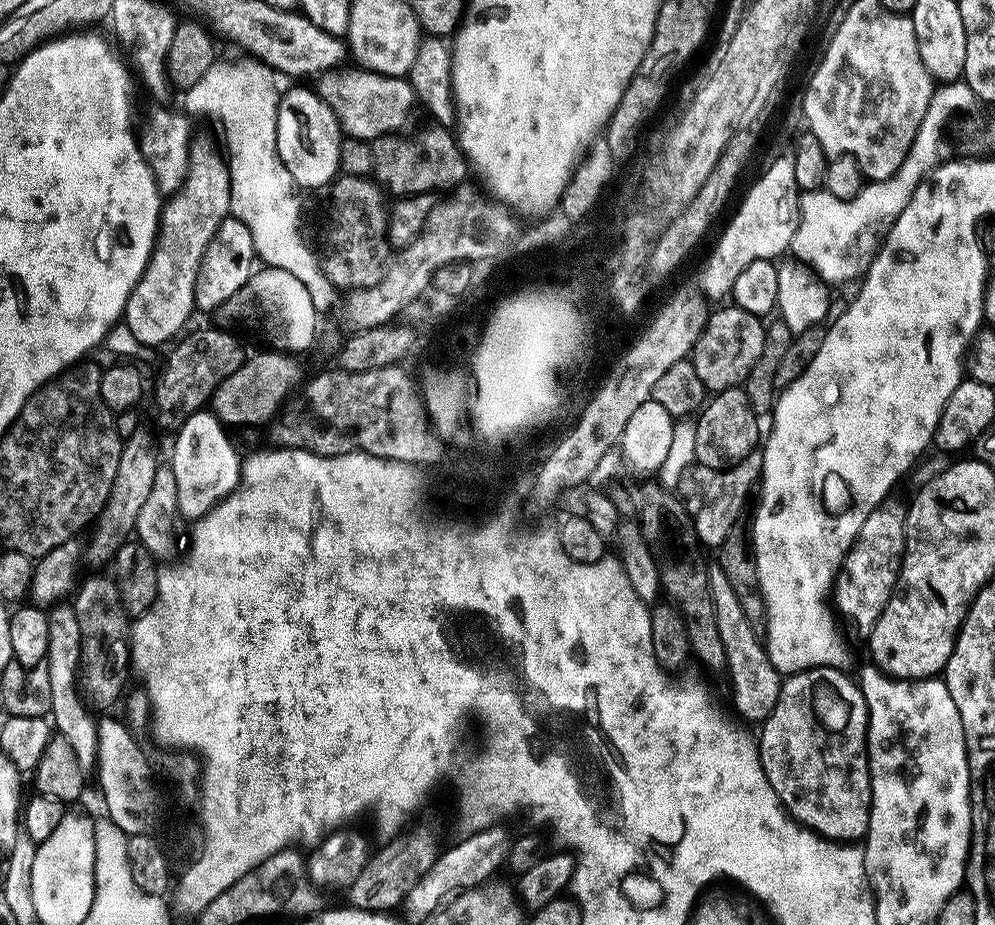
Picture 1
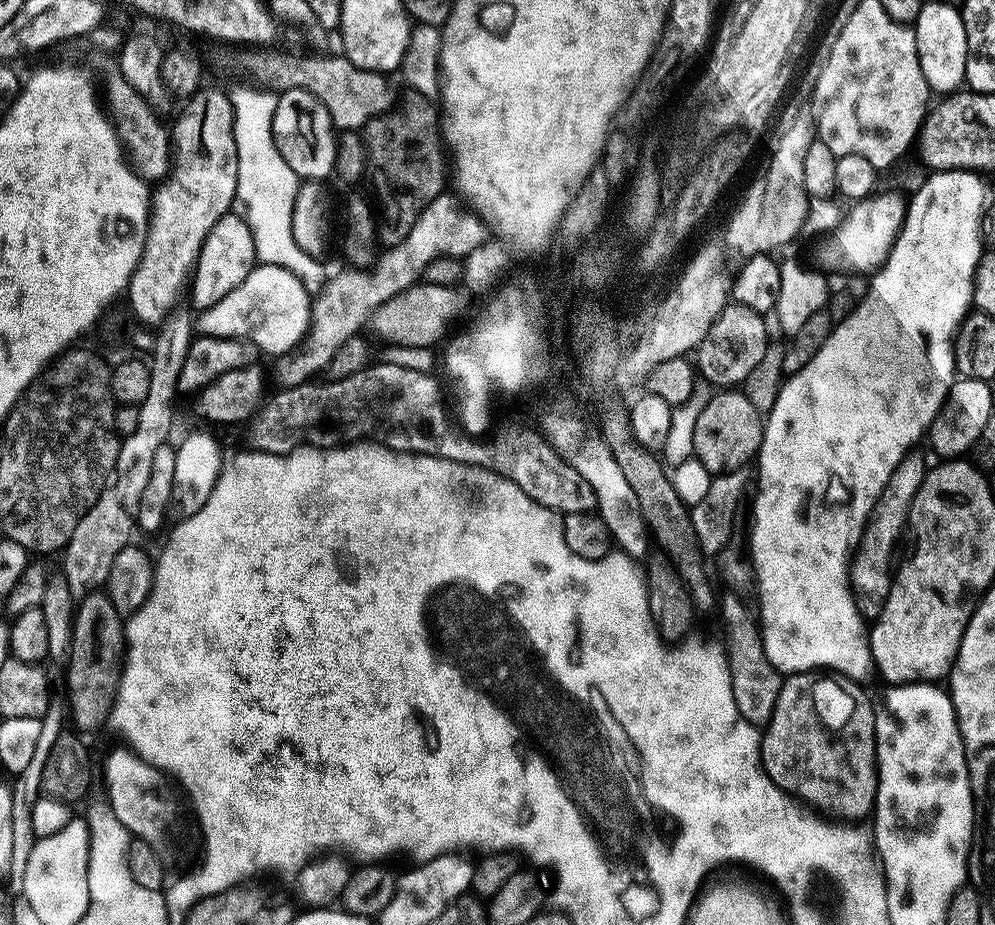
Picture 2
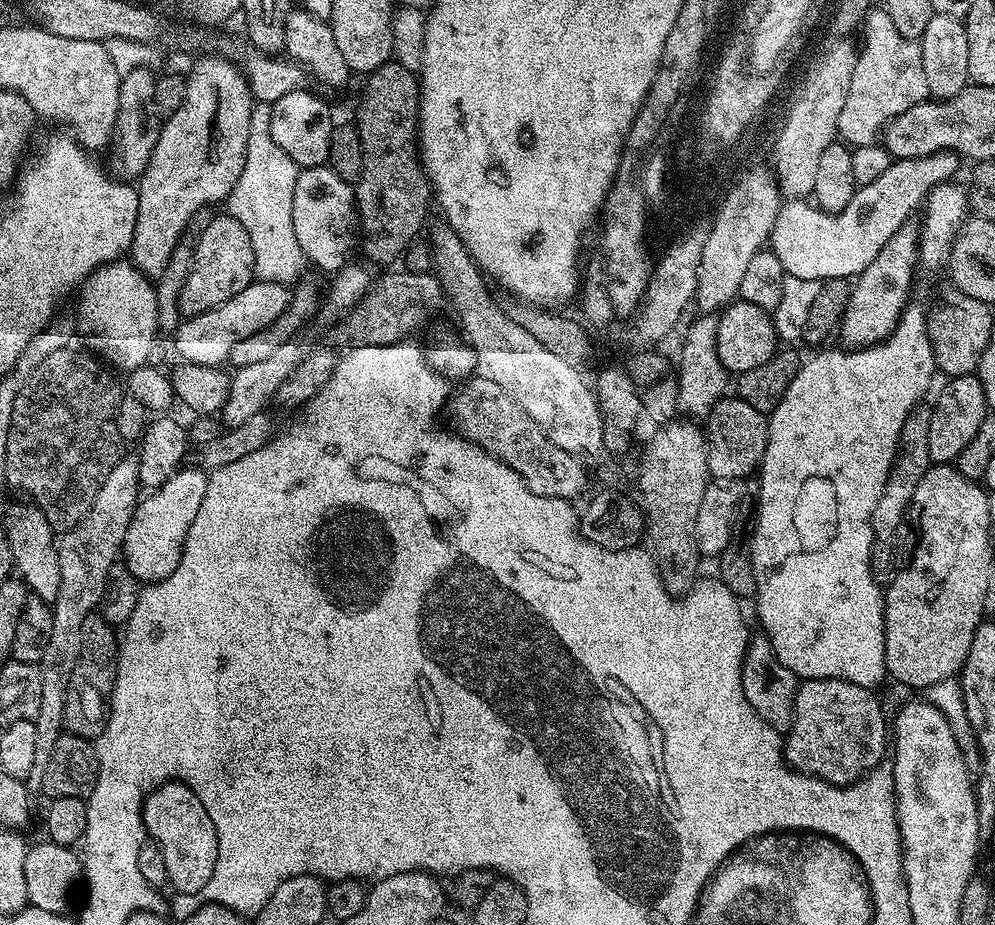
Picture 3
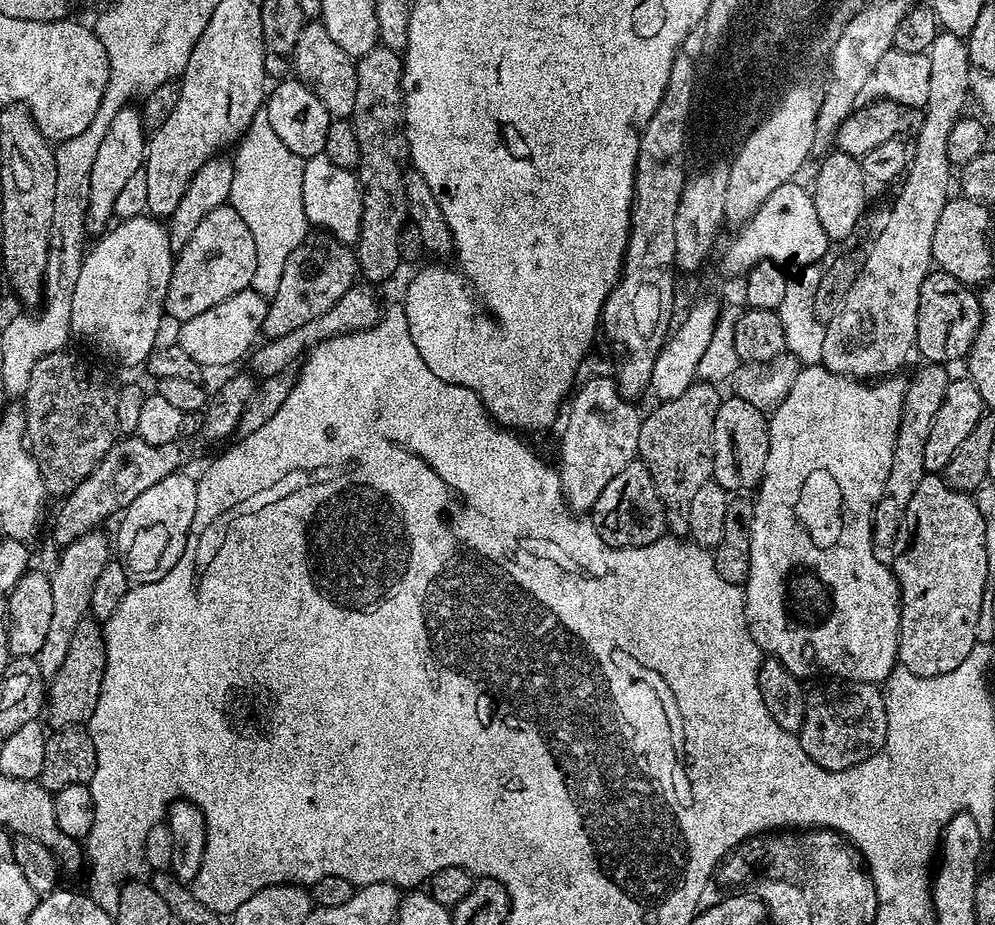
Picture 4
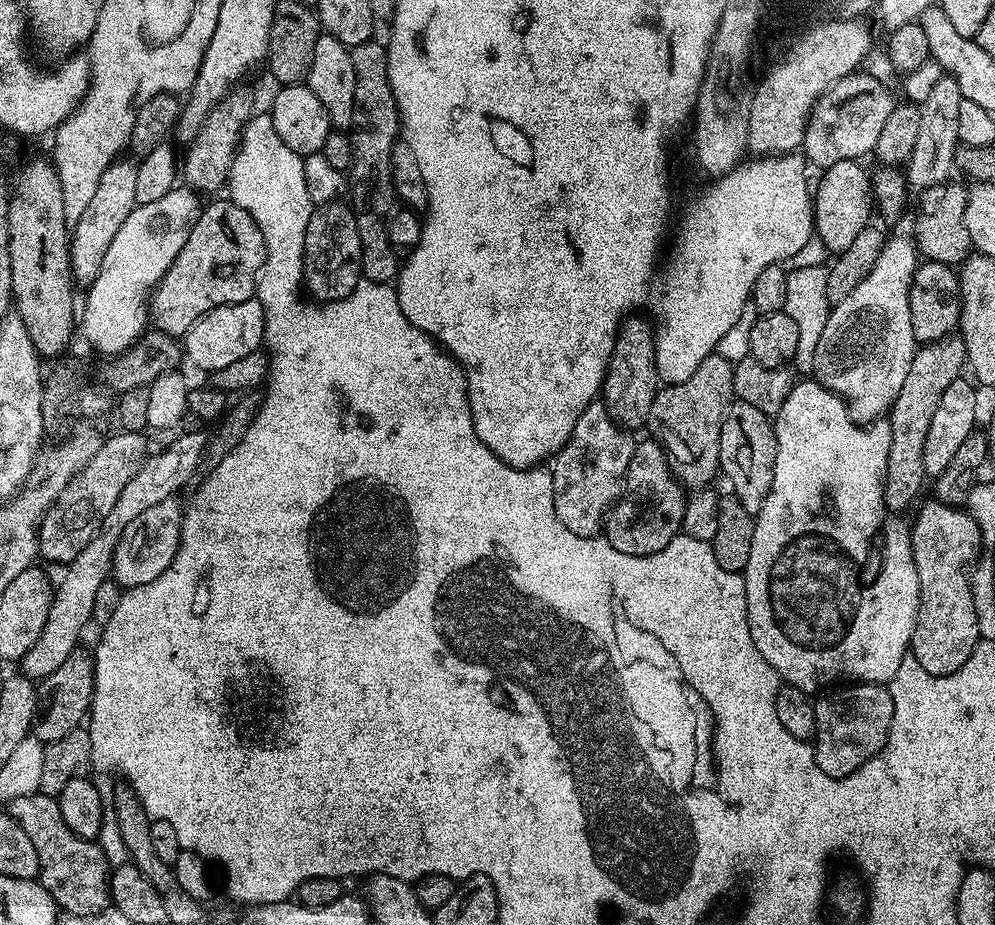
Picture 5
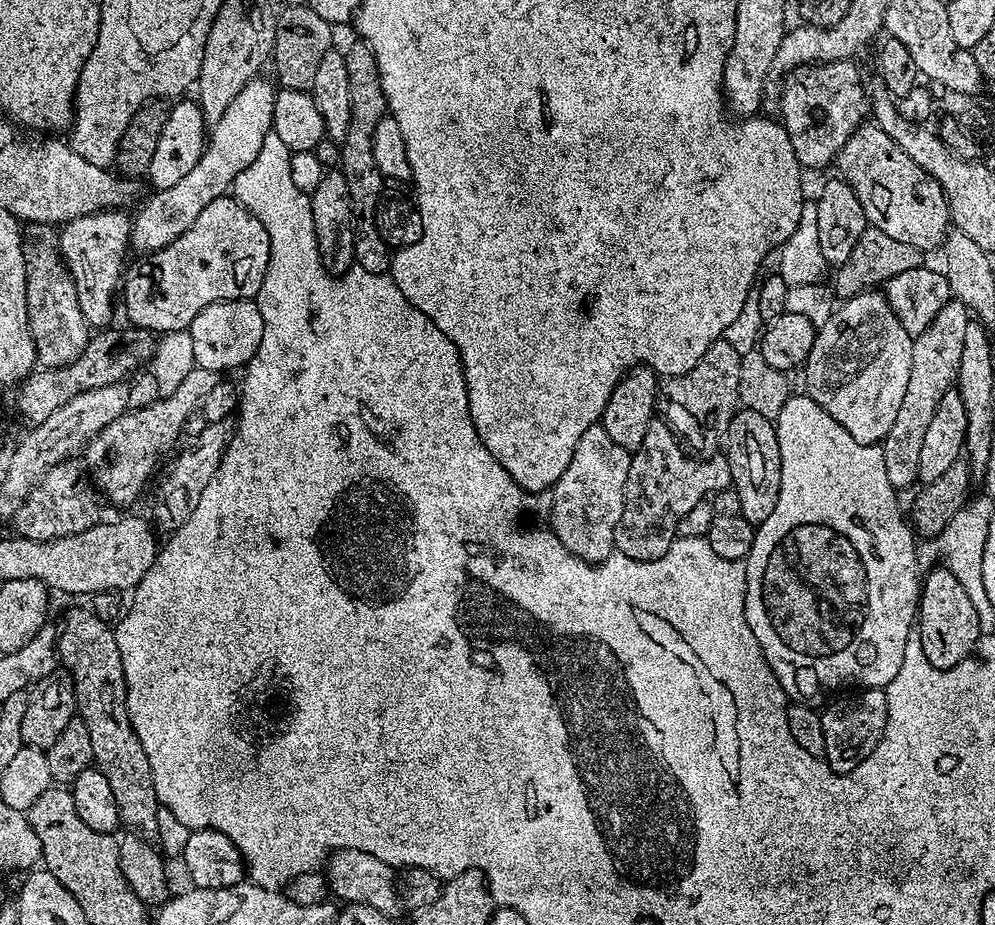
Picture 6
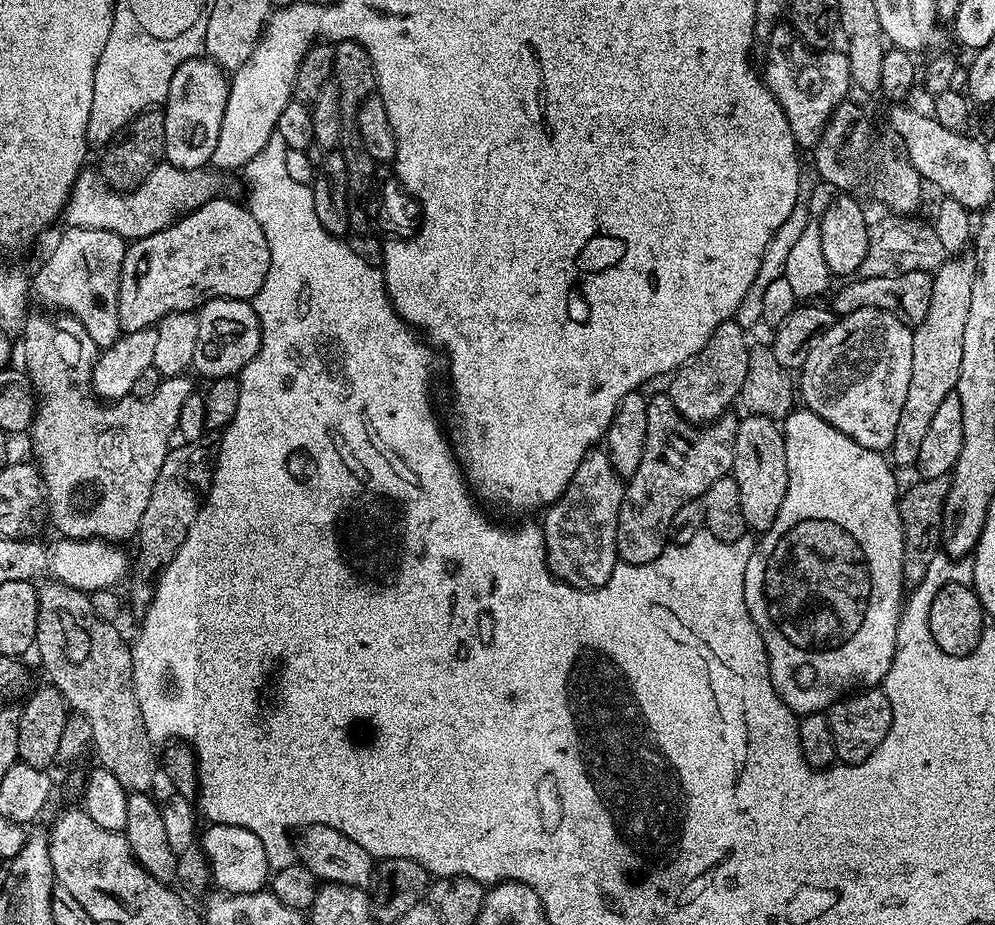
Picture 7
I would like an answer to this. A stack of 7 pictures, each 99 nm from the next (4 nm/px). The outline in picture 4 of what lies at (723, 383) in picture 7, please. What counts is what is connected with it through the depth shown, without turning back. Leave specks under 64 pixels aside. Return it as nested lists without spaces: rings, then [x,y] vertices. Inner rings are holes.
[[[715,383],[691,384],[686,394],[657,403],[657,408],[640,422],[638,456],[652,475],[667,531],[676,538],[688,536],[689,512],[694,494],[712,480],[714,418],[722,399],[719,390]]]

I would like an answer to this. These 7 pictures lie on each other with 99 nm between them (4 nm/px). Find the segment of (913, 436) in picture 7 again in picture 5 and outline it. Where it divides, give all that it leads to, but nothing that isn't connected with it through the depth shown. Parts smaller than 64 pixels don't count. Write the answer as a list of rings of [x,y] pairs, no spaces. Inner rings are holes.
[[[959,335],[943,336],[933,344],[917,347],[914,362],[910,362],[910,374],[906,374],[906,382],[902,382],[902,390],[886,416],[890,426],[890,454],[884,475],[884,506],[889,513],[906,511],[926,483],[922,466],[926,430],[930,430],[930,418],[934,418],[946,386],[961,379],[965,364],[964,342]]]

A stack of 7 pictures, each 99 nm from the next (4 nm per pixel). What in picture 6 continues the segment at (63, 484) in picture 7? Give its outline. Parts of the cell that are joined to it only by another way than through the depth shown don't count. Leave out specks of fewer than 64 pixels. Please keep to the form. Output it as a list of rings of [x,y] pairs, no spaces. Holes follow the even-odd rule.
[[[33,224],[27,229],[24,262],[28,265],[28,325],[36,343],[37,361],[44,368],[61,368],[80,357],[90,339],[90,326],[84,321],[72,275],[60,254],[60,237],[55,227]],[[194,367],[190,370],[190,374],[186,374],[182,386],[178,386],[178,390],[174,390],[174,394],[160,396],[153,404],[148,404],[145,408],[133,407],[122,413],[110,426],[106,426],[106,430],[102,430],[93,440],[88,441],[82,456],[88,459],[88,464],[92,467],[93,477],[91,476],[91,479],[94,481],[95,487],[103,495],[104,492],[108,495],[110,503],[132,504],[143,494],[148,479],[155,474],[156,467],[160,464],[160,459],[175,446],[176,439],[181,439],[184,423],[190,414],[201,407],[204,396],[210,394],[210,390],[214,390],[214,386],[218,386],[220,383],[222,383],[222,376],[219,371]]]

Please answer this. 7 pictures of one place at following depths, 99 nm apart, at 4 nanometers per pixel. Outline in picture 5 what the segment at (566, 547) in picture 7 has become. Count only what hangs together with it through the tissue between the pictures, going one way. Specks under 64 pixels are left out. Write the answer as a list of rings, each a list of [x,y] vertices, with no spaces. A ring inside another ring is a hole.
[[[595,400],[584,408],[575,423],[571,438],[553,459],[551,467],[554,486],[554,510],[566,526],[579,536],[595,536],[622,488],[625,473],[633,458],[635,441],[605,410],[603,401]]]

